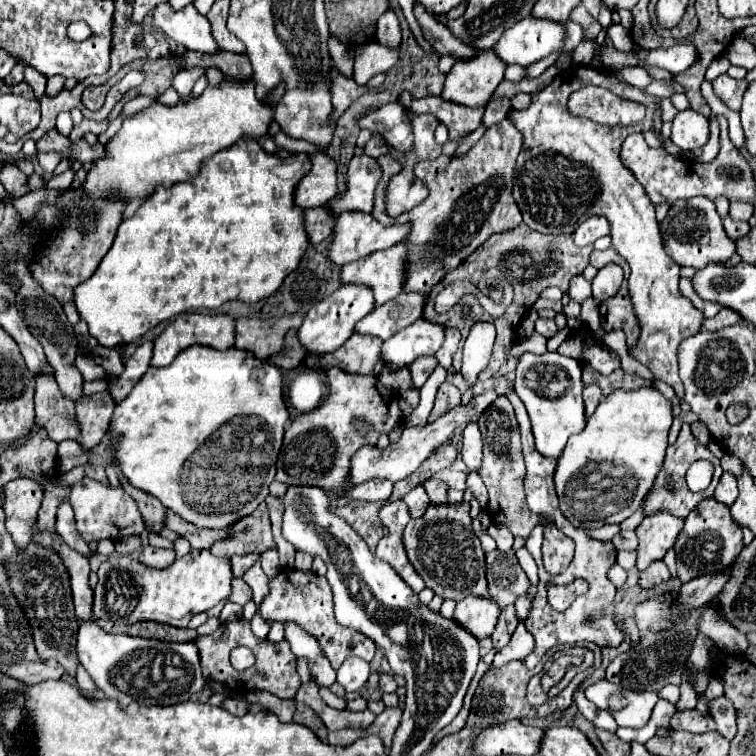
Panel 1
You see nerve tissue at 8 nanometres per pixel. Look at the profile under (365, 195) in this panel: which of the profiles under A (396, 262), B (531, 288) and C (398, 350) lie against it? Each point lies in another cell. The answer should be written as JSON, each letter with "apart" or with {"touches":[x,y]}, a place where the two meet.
{"A":"apart","B":"apart","C":"apart"}

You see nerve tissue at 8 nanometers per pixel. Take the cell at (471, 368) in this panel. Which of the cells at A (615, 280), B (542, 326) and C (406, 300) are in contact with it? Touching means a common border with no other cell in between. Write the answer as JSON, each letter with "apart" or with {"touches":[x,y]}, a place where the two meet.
{"A":"apart","B":"apart","C":"apart"}

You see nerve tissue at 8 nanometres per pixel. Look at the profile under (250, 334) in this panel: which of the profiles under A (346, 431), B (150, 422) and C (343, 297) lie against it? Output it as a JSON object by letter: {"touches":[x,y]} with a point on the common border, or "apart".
{"A":"apart","B":{"touches":[250,351]},"C":{"touches":[302,322]}}

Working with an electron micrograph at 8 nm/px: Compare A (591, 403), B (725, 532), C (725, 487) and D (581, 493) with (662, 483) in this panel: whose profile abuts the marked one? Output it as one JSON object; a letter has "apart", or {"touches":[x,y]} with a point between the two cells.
{"A":"apart","B":{"touches":[697,505]},"C":{"touches":[717,483]},"D":{"touches":[659,471]}}

